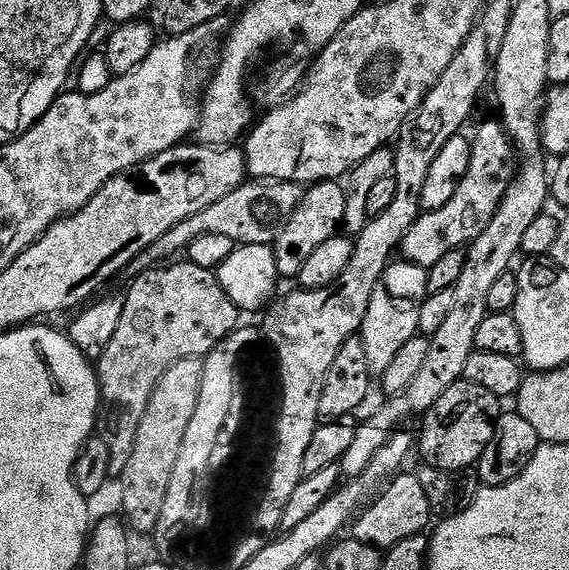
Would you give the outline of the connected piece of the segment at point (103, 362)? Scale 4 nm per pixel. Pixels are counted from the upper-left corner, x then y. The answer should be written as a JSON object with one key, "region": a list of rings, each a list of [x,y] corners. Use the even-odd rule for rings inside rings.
{"region":[[[183,259],[166,267],[149,269],[146,273],[138,274],[134,280],[131,290],[123,297],[121,323],[117,323],[117,332],[97,362],[101,406],[97,429],[109,447],[111,479],[122,478],[125,466],[129,464],[129,455],[133,455],[133,443],[137,443],[137,427],[141,427],[141,419],[145,419],[145,407],[149,407],[153,391],[165,371],[190,357],[206,357],[213,347],[217,347],[217,343],[224,341],[229,333],[241,325],[241,312],[219,285],[216,274],[205,267],[197,267],[192,261]]]}

